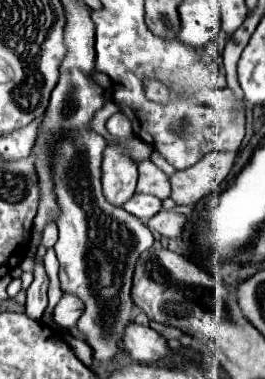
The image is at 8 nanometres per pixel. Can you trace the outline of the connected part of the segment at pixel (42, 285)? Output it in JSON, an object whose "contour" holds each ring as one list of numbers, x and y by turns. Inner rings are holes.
{"contour":[[27,253,27,257,33,259,35,267,33,267,33,275,35,281,31,283,31,287,27,289,27,315,35,321,41,319,45,307,47,307,47,289,49,289,49,277,45,273,43,261,37,259,35,253]]}

